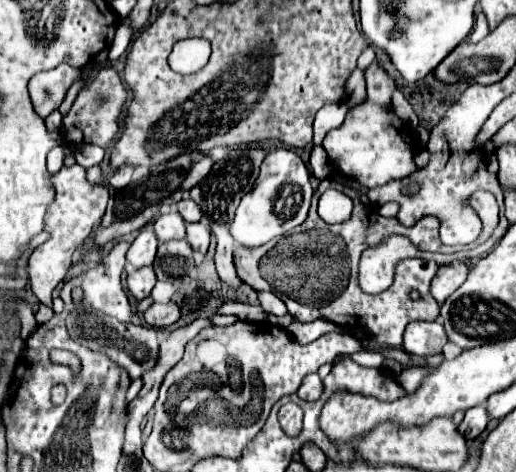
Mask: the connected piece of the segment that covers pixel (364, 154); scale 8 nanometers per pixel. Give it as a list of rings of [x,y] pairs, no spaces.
[[[376,63],[366,69],[368,99],[364,105],[356,105],[348,111],[344,123],[338,129],[328,131],[322,147],[326,147],[330,163],[348,179],[362,183],[364,187],[384,185],[392,179],[404,179],[416,171],[414,165],[414,137],[412,129],[402,123],[390,107],[394,91],[394,79],[382,71]]]

